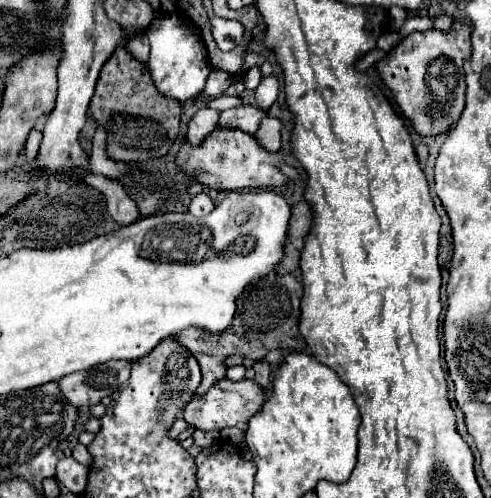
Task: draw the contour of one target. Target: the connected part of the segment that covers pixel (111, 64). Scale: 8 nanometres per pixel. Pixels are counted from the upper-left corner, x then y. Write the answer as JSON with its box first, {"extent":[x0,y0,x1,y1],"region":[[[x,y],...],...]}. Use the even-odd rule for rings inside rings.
{"extent":[91,45,181,161],"region":[[[121,45],[103,65],[95,95],[91,99],[93,121],[109,131],[107,135],[107,153],[117,161],[149,161],[163,157],[175,143],[179,133],[179,115],[181,103],[159,95],[149,69],[139,63],[131,53]]]}

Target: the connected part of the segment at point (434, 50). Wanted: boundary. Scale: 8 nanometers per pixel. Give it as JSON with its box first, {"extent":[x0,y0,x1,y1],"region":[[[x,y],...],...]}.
{"extent":[379,19,471,137],"region":[[[453,19],[449,33],[429,29],[415,31],[399,41],[385,59],[379,61],[379,75],[393,93],[403,115],[423,137],[447,133],[465,107],[465,75],[463,61],[471,51],[471,27],[461,19]]]}

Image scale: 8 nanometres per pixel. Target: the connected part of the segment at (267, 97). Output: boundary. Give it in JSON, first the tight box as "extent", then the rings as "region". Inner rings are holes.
{"extent":[255,75,279,111],"region":[[[269,75],[269,77],[263,77],[259,87],[255,89],[255,101],[257,101],[257,107],[267,111],[275,101],[277,101],[277,93],[279,93],[279,81]]]}

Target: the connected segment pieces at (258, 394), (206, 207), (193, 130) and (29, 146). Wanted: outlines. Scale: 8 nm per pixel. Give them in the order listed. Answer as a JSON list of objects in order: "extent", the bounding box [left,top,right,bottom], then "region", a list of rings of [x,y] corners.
[{"extent":[183,379,267,431],"region":[[[219,379],[219,383],[213,383],[213,387],[203,397],[195,397],[185,405],[183,419],[195,429],[203,429],[203,431],[211,431],[211,429],[221,431],[225,427],[235,427],[235,425],[243,427],[263,407],[265,399],[267,393],[263,393],[259,385],[249,379],[241,379],[241,381]]]},{"extent":[189,193,215,217],"region":[[[201,193],[201,195],[197,195],[197,197],[191,201],[189,213],[195,215],[195,217],[205,217],[213,207],[215,207],[215,205],[213,205],[213,201],[209,199],[209,195],[207,195],[207,193]]]},{"extent":[187,109,219,147],"region":[[[201,109],[193,115],[193,119],[189,121],[189,131],[187,131],[187,143],[191,143],[193,147],[199,147],[205,137],[215,131],[217,127],[217,119],[219,119],[219,111],[215,109]]]},{"extent":[25,129,42,162],"region":[[[33,129],[29,133],[29,137],[26,141],[25,147],[26,147],[27,158],[29,159],[30,162],[34,161],[34,159],[37,155],[41,140],[42,140],[41,131],[37,131],[37,130]]]}]

